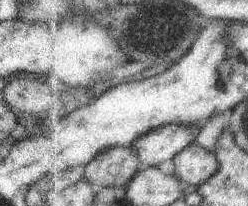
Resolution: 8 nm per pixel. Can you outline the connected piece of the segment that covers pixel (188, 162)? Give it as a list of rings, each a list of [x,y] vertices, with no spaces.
[[[193,143],[174,157],[175,175],[187,184],[200,186],[220,171],[222,165],[216,151]]]

